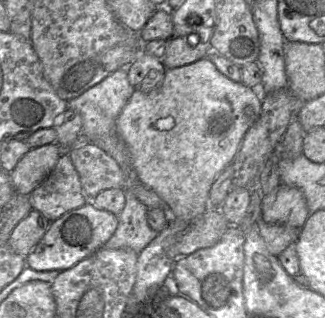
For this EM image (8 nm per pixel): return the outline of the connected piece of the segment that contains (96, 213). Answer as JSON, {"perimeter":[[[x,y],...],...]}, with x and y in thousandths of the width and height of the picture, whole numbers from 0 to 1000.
{"perimeter":[[[265,635],[157,698],[148,723],[77,811],[80,836],[111,852],[200,852],[280,805],[338,752],[363,708],[357,676]]]}

